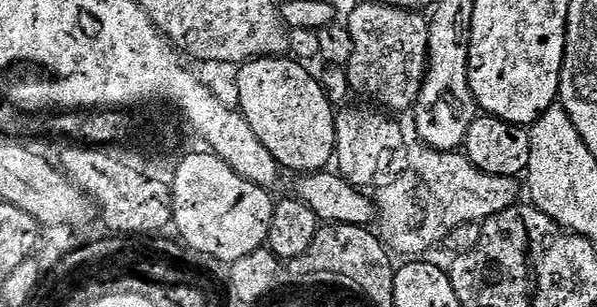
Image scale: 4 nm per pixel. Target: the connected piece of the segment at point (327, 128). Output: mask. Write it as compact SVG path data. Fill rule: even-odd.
M268 59L250 65L251 73L247 72L240 82L241 111L280 166L296 168L299 174L317 173L326 169L336 155L334 119L325 114L312 89L303 88L299 80L287 80L303 72L302 66L291 59Z

